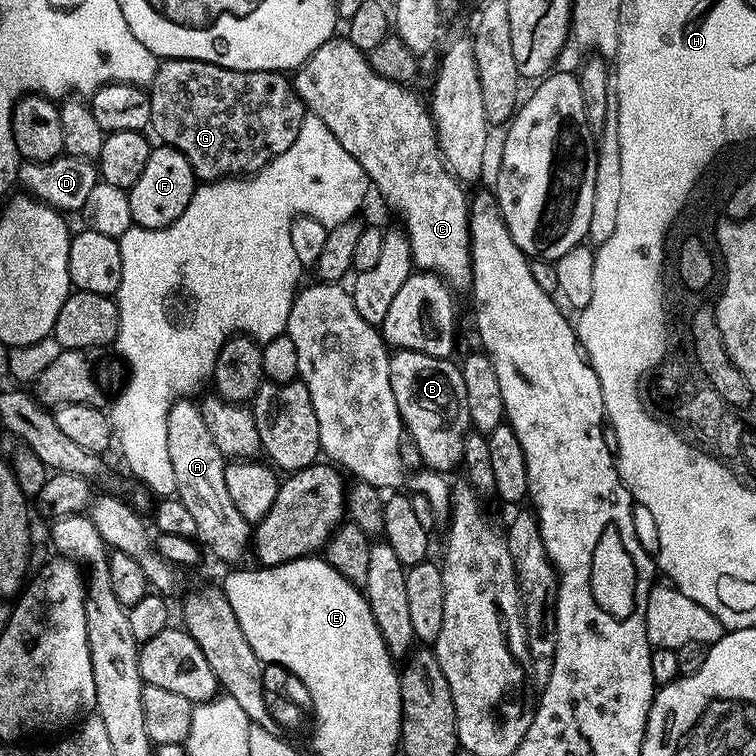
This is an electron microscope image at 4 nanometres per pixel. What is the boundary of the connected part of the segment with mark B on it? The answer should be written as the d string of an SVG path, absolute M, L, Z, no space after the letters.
M401 348L393 351L388 357L388 365L390 366L390 390L394 390L394 402L398 406L398 414L403 431L410 437L414 438L418 451L423 460L423 467L431 468L433 472L451 473L451 468L459 469L464 458L464 443L468 437L468 433L472 428L470 422L470 410L466 410L466 382L462 382L462 374L460 373L460 364L443 356L431 356L425 352L415 352L414 350L406 350Z

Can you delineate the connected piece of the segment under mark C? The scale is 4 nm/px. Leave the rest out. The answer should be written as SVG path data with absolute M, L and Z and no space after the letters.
M333 38L325 42L322 46L318 46L318 50L314 50L314 54L310 54L310 58L305 64L300 65L294 72L294 83L296 93L303 100L305 109L316 119L321 120L324 125L334 134L334 138L338 138L338 142L342 142L342 150L346 150L346 154L350 154L362 166L364 175L369 181L380 191L380 196L401 216L402 227L404 233L408 235L410 242L410 250L412 251L412 263L417 269L425 272L435 272L436 275L443 278L448 283L448 287L453 290L471 289L472 287L472 255L470 254L470 230L468 229L468 209L470 207L469 197L464 197L461 181L452 175L449 167L444 162L443 156L440 154L440 143L436 137L436 124L432 120L432 114L429 105L416 92L411 92L411 87L394 82L390 78L382 78L382 74L378 74L370 66L368 57L358 46L354 46L354 42L350 42L347 38Z

